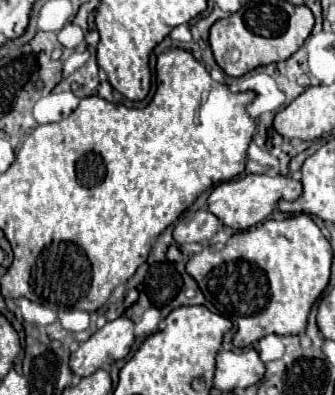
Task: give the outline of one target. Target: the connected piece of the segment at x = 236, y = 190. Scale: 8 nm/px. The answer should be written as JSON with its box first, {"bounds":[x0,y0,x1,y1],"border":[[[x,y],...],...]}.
{"bounds":[207,175,303,229],"border":[[[245,175],[241,179],[217,185],[211,191],[207,205],[209,205],[209,211],[213,215],[217,215],[217,219],[223,225],[233,227],[233,229],[249,229],[251,225],[265,221],[271,215],[271,211],[275,209],[279,199],[295,201],[301,195],[301,191],[303,191],[301,183],[291,177],[285,177],[285,175],[273,175],[273,177],[271,175]]]}

